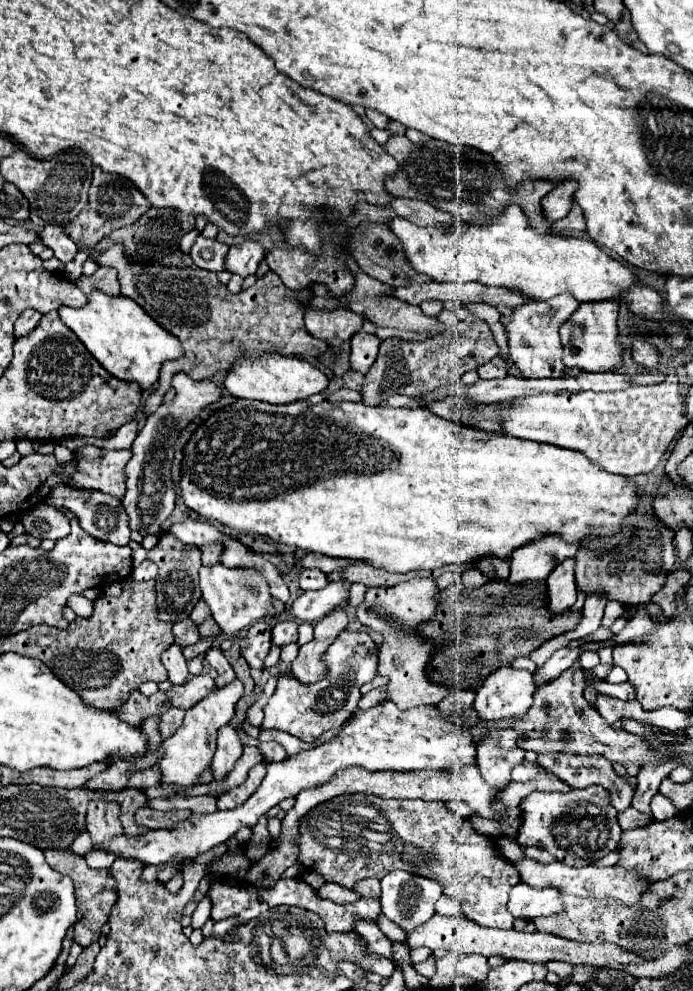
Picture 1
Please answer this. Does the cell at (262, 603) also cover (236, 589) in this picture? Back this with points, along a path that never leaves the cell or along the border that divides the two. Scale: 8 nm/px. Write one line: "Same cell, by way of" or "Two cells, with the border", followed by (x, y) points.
Same cell, by way of (261, 603)

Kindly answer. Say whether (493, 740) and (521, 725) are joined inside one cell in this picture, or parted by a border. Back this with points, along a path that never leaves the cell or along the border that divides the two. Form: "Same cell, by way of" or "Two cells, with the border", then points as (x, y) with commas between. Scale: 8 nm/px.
Two cells, with the border (477, 744), (479, 738), (484, 736), (488, 729), (511, 727), (519, 733), (518, 745), (526, 751)

